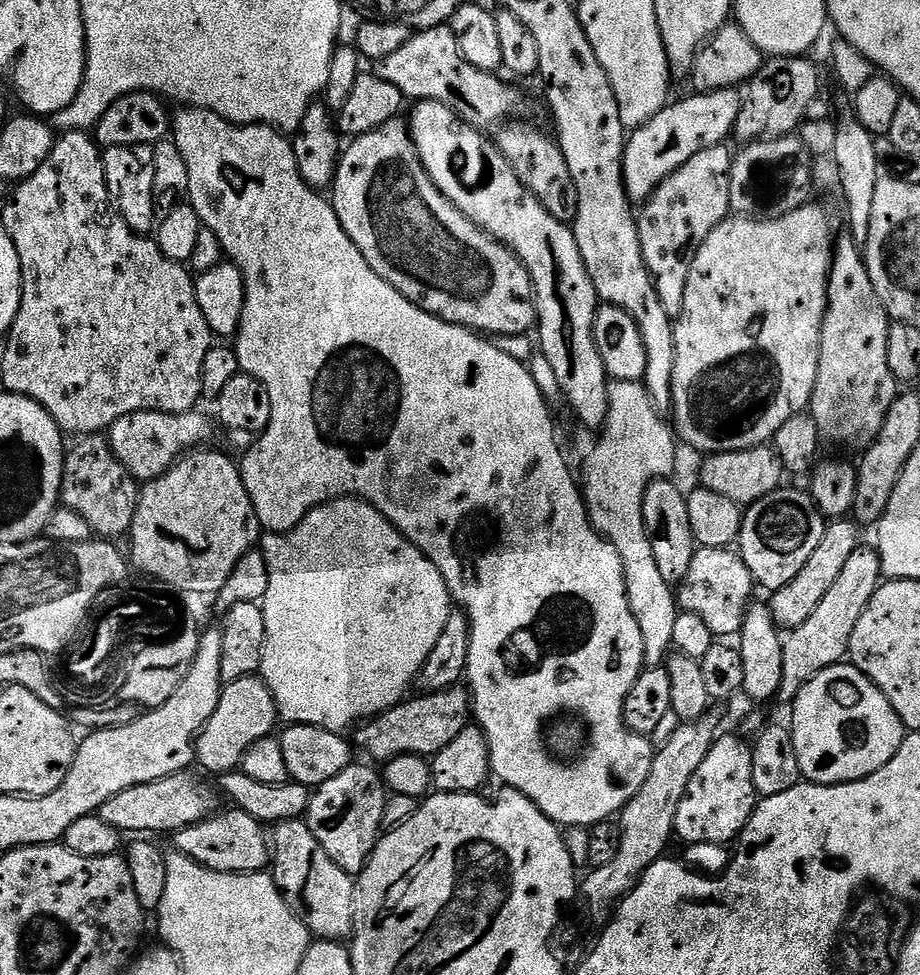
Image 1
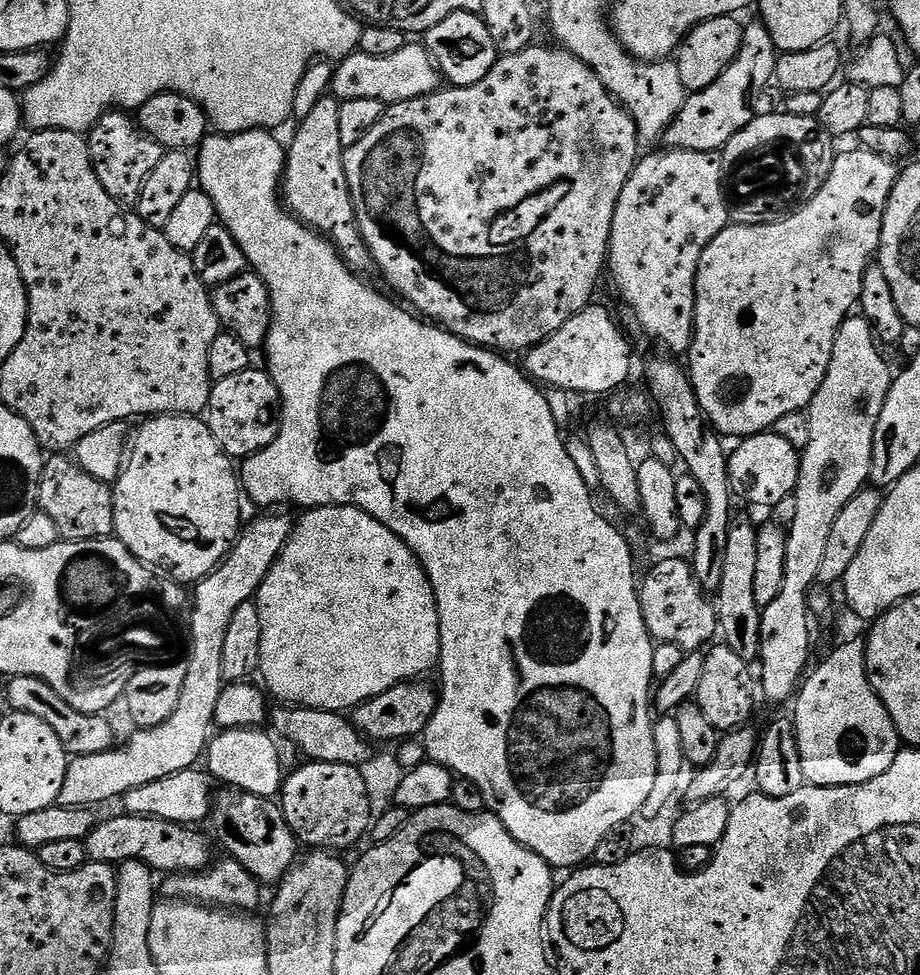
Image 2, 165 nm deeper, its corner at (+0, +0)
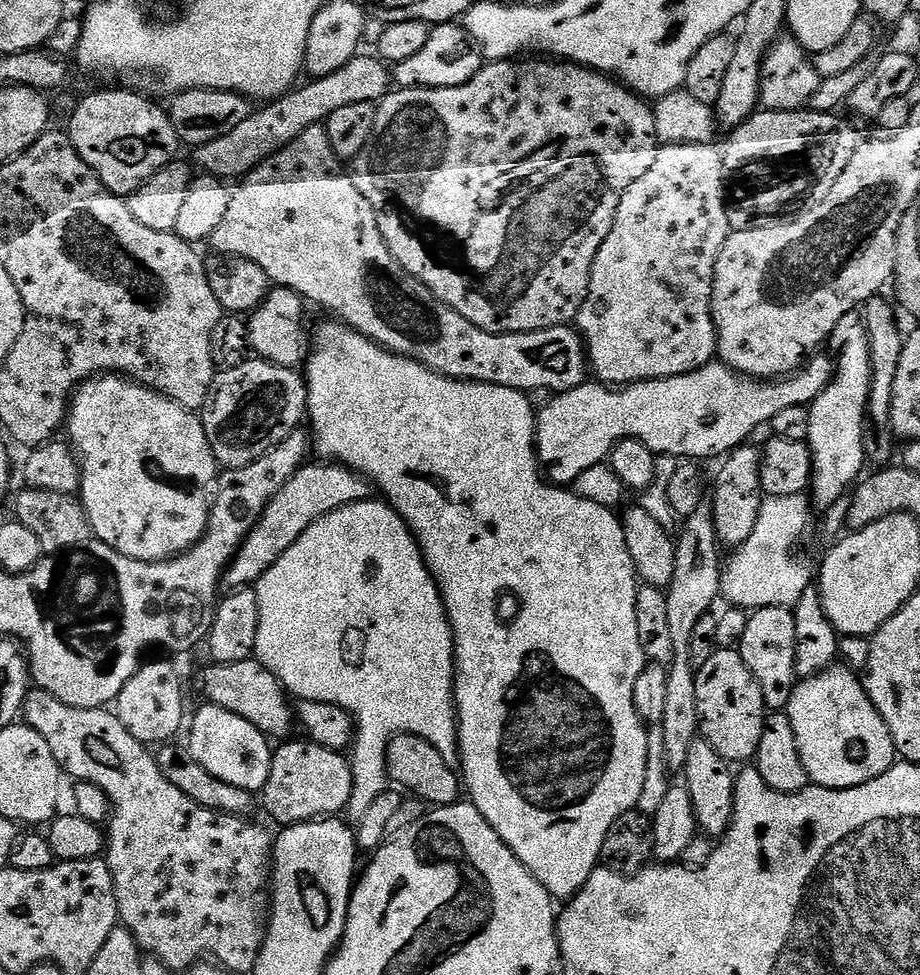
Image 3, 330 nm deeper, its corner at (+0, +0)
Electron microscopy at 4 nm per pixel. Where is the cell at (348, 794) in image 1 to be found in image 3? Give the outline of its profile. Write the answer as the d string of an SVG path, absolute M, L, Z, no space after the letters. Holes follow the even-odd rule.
M304 738L296 739L281 743L284 745L273 751L270 778L262 793L262 808L280 826L335 817L347 809L354 790L352 765L347 755L331 752L329 748L319 748Z

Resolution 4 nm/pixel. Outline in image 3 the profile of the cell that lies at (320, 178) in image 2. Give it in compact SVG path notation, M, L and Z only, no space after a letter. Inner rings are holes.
M320 126L306 129L299 138L291 140L287 146L273 156L269 156L257 168L252 169L235 185L236 189L231 189L222 220L218 222L218 226L210 237L210 244L216 247L213 249L225 256L241 256L242 258L250 258L250 262L258 262L258 266L262 266L262 270L266 270L268 279L273 285L289 288L298 293L299 296L304 297L305 301L312 303L313 300L314 303L321 304L328 311L328 314L339 318L348 327L373 340L375 344L380 344L383 348L390 349L391 352L397 352L399 356L408 356L412 360L418 360L427 368L433 368L435 372L440 372L444 376L453 376L455 380L477 380L507 388L519 388L528 394L532 394L535 388L549 388L549 393L559 394L585 383L587 376L584 375L589 375L590 372L590 357L586 351L586 345L575 327L565 326L563 328L547 328L537 332L494 334L492 336L486 330L482 330L471 324L466 318L462 318L462 314L458 314L453 308L446 306L438 298L434 298L432 291L426 286L422 286L422 282L418 282L418 278L414 278L409 272L402 270L402 266L394 258L394 254L390 254L390 250L378 230L374 210L370 210L370 202L366 202L366 198L362 198L362 194L358 194L358 186L354 186L351 175L332 176L336 172L336 167L338 167L338 161L332 155L332 147L328 145L327 131Z

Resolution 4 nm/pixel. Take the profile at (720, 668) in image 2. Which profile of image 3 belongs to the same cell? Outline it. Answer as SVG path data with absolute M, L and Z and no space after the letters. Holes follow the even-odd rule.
M717 647L710 659L699 665L696 693L700 736L708 740L714 750L718 750L721 758L733 765L740 766L743 760L755 761L758 742L762 742L766 709L762 686L758 686L758 678L754 678L750 666L746 666L739 650L735 647Z

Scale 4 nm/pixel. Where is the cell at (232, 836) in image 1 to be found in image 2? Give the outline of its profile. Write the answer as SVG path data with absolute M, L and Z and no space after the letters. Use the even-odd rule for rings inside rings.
M119 815L112 816L109 820L101 819L95 830L88 835L86 847L93 861L119 866L128 860L140 860L157 873L164 872L163 874L203 872L209 867L213 859L213 841L208 841L195 827L153 816Z

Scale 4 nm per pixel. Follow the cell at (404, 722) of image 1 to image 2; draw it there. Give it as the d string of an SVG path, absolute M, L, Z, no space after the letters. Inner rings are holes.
M280 706L276 713L274 711L271 713L271 722L276 727L275 735L284 736L285 741L294 743L299 753L309 761L321 760L360 766L370 756L369 741L358 731L347 715L327 712L321 708Z

